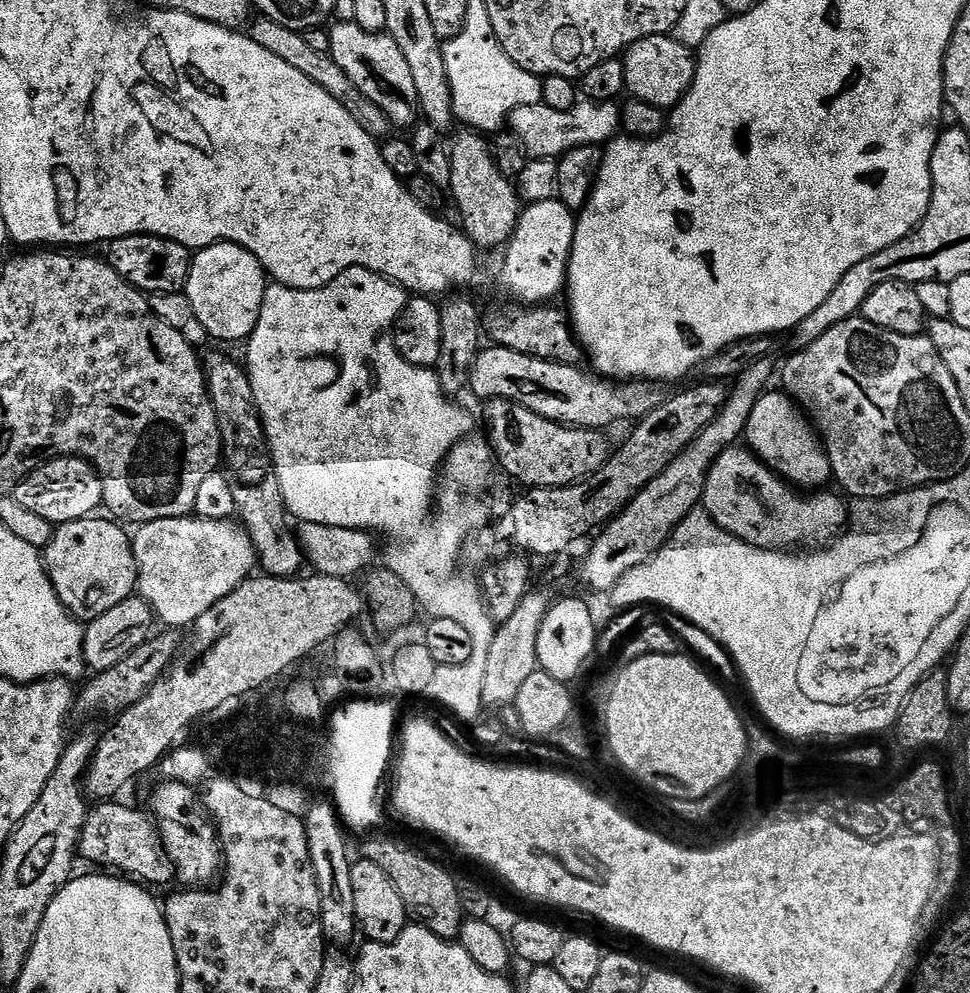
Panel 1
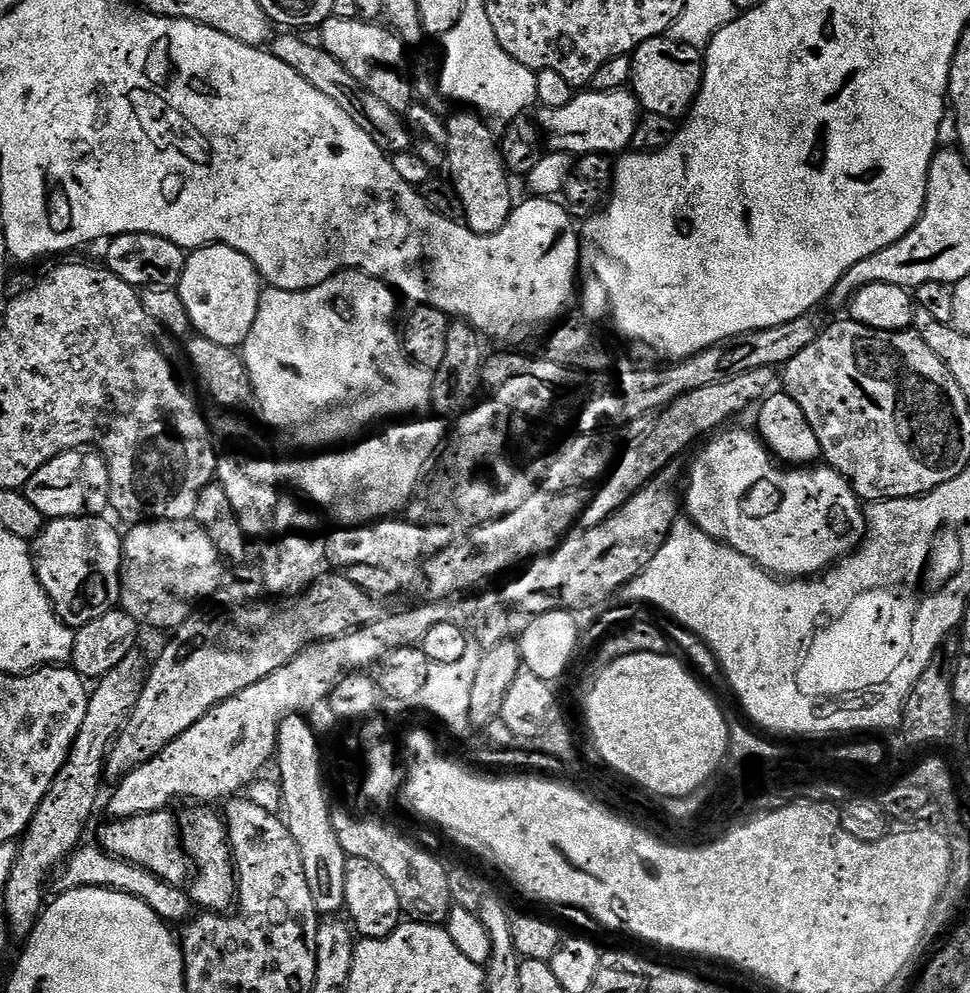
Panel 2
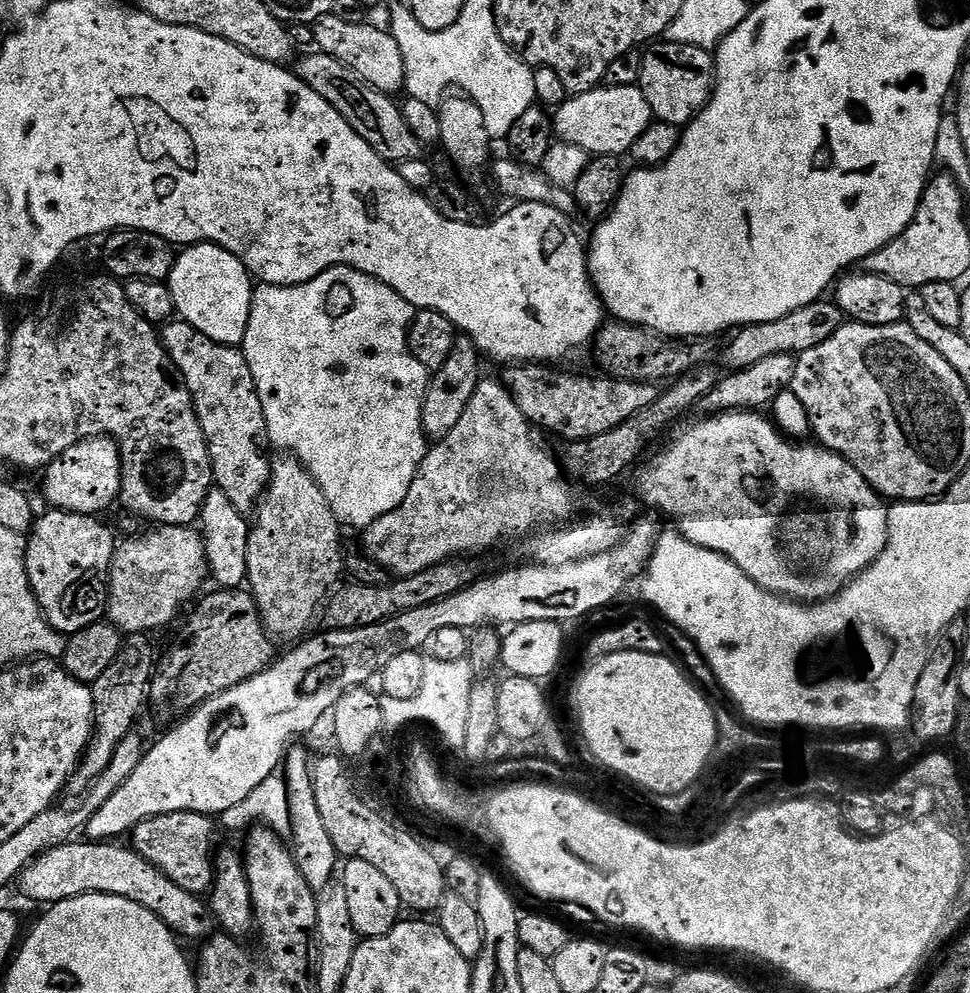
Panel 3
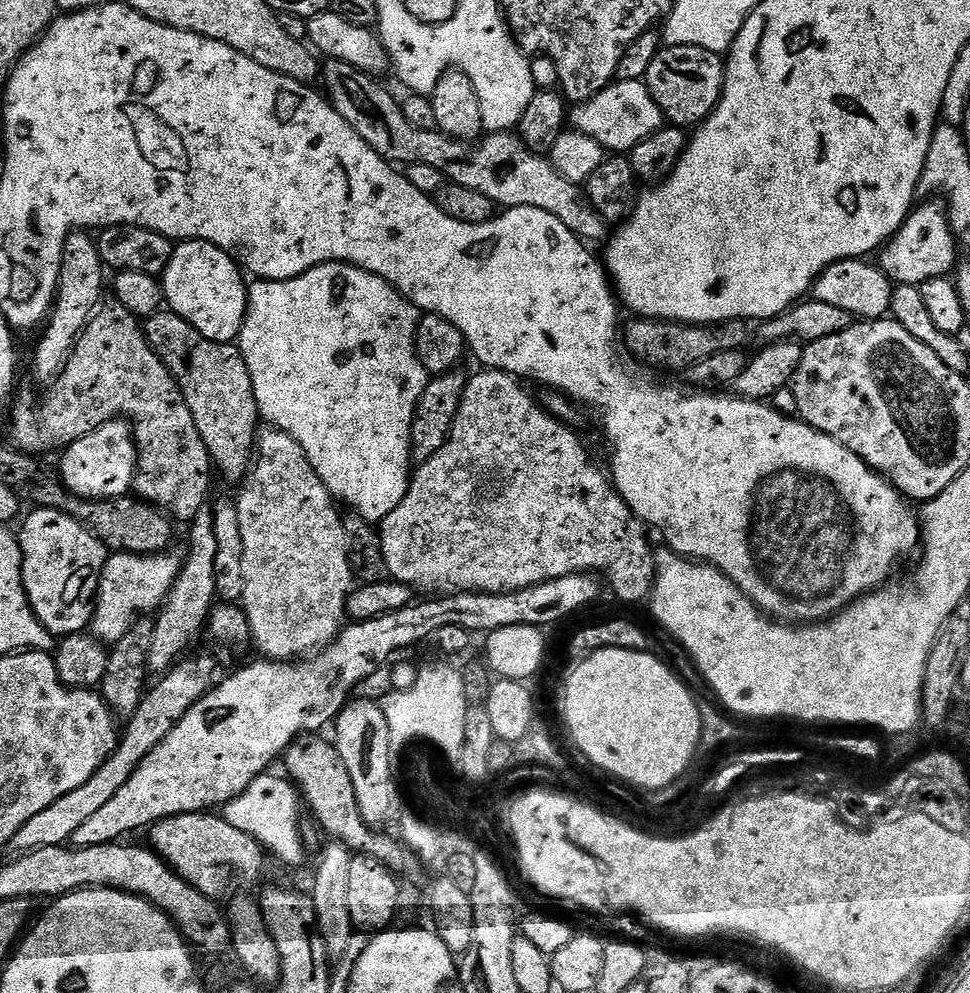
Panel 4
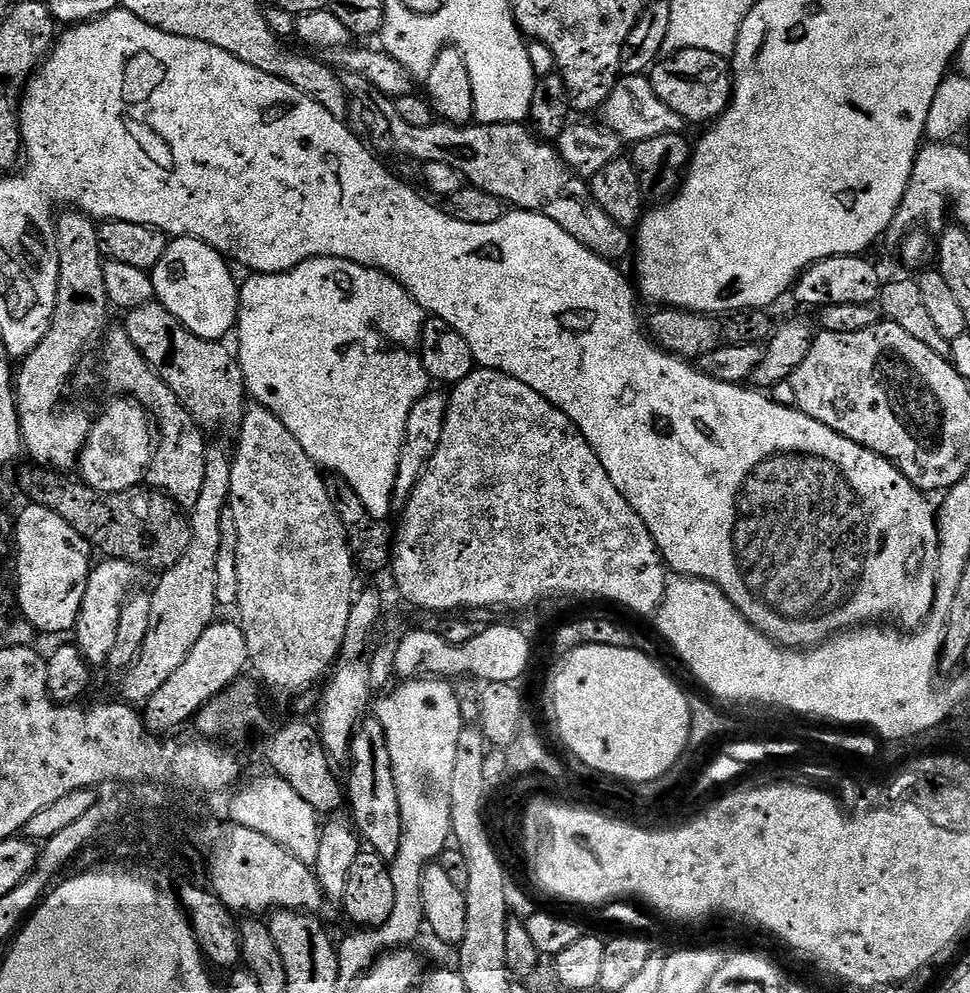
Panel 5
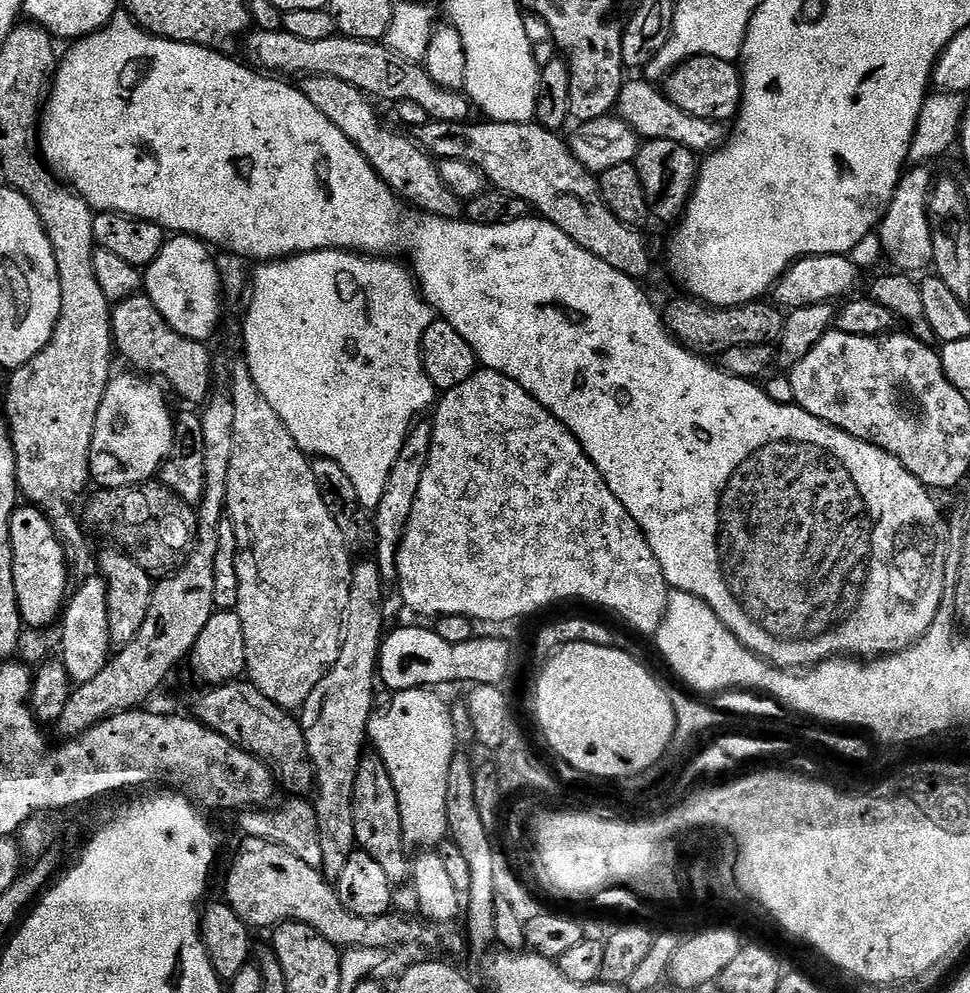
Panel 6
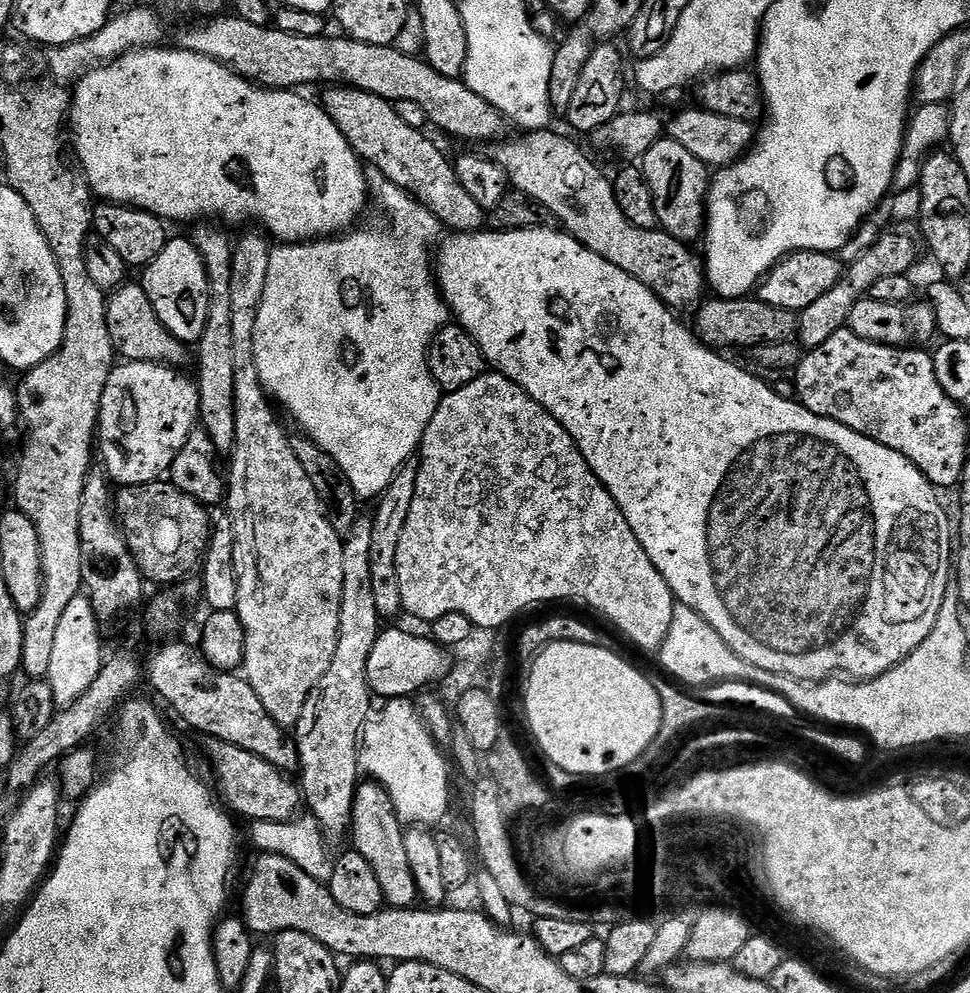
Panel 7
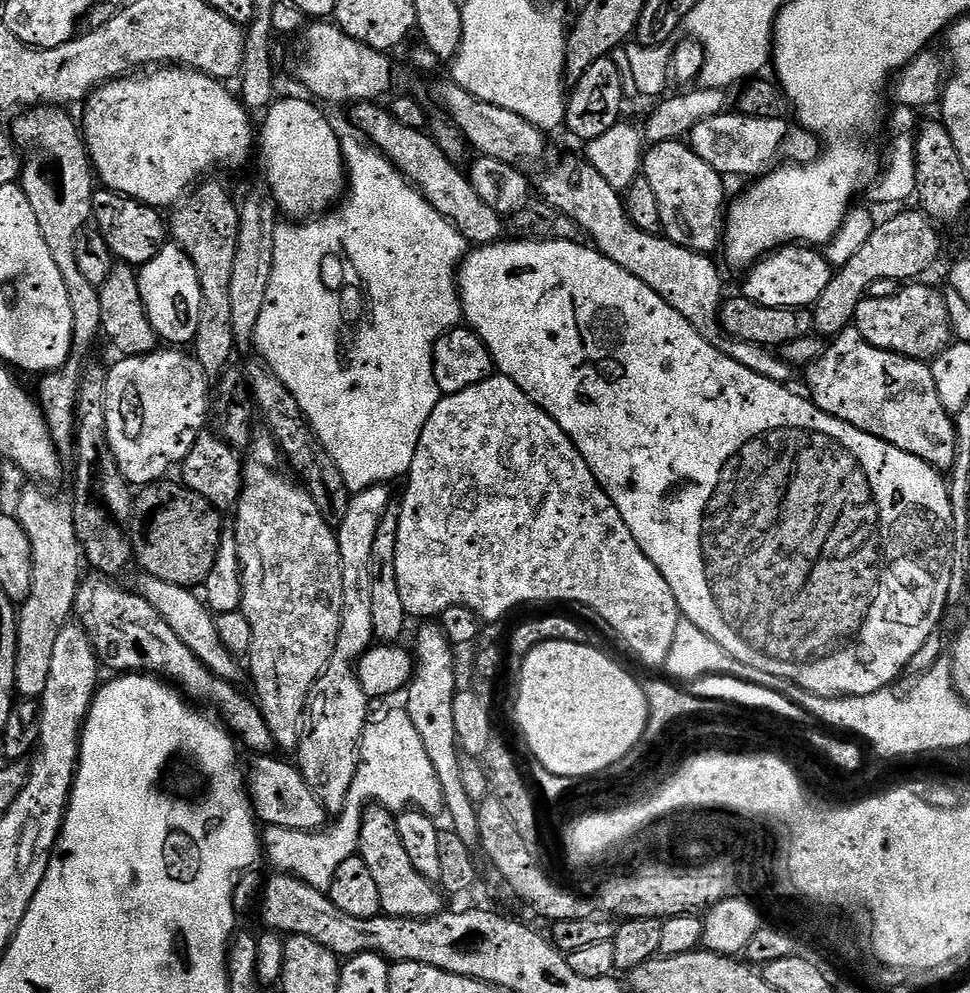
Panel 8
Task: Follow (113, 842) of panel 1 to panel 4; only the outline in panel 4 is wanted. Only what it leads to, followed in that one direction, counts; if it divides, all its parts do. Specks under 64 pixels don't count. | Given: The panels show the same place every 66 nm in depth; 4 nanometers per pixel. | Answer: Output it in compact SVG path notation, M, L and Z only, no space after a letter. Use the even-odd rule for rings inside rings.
M212 810L162 818L152 825L150 835L152 851L157 852L176 871L177 876L190 882L194 890L217 902L223 901L239 880L252 884L264 872L265 847L250 834L230 826L223 815Z

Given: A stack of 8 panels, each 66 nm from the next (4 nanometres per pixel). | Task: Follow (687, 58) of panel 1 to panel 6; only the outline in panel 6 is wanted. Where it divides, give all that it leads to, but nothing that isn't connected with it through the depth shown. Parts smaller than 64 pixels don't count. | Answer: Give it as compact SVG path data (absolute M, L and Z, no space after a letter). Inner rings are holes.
M695 56L685 64L680 64L670 73L667 80L663 81L663 91L686 114L694 114L694 118L706 118L717 122L732 122L740 114L740 103L744 97L744 77L741 69L731 60L719 60L713 56Z

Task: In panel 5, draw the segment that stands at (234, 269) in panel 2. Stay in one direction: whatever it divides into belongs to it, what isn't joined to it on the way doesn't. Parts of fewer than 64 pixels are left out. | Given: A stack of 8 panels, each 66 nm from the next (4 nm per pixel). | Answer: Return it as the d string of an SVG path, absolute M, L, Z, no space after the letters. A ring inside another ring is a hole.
M175 237L162 254L162 262L151 271L156 300L198 338L223 341L224 335L235 329L240 314L240 284L232 277L231 267L225 256L206 242Z

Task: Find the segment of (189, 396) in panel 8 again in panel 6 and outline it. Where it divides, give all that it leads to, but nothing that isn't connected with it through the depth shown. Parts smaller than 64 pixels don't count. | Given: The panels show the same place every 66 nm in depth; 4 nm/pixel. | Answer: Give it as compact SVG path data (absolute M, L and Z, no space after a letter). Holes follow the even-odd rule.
M113 375L106 386L102 406L98 406L98 422L88 466L91 479L95 483L97 480L101 489L149 483L155 477L152 475L163 469L176 444L176 420L174 412L172 416L168 409L165 389L143 375L132 375L136 376Z

